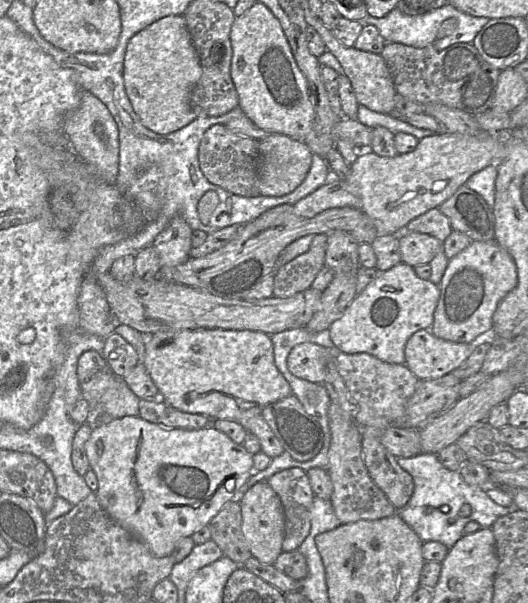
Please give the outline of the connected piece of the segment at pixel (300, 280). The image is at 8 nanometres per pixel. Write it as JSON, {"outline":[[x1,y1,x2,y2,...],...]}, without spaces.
{"outline":[[326,234,314,235,306,253,277,268,273,297,288,298,311,287,325,265,327,242]]}

